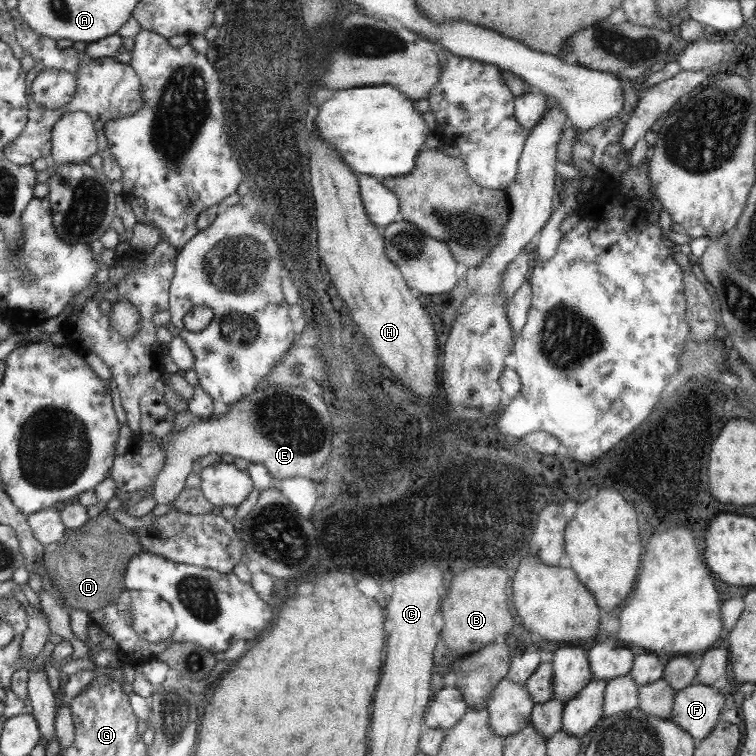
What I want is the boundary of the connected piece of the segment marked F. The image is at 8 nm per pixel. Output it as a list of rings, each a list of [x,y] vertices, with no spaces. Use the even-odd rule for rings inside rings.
[[[695,682],[677,691],[669,719],[701,742],[717,724],[721,706],[723,696],[719,690]]]

